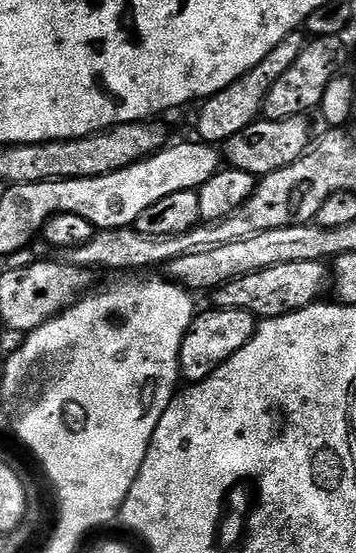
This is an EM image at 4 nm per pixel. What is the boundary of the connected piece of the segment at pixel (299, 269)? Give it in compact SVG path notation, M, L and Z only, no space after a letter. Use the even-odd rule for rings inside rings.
M295 261L285 265L271 265L259 273L247 273L242 279L227 281L212 292L212 302L218 307L243 309L258 320L283 317L318 302L321 286L327 283L327 267L321 261Z

